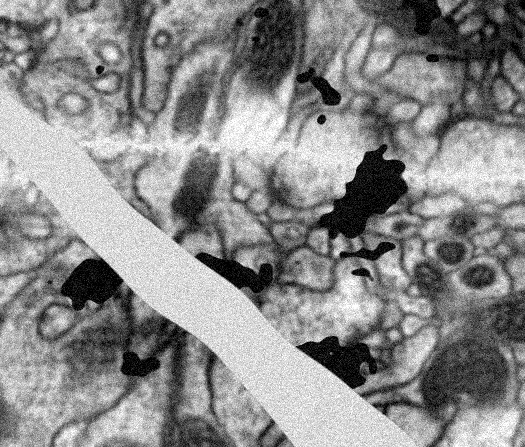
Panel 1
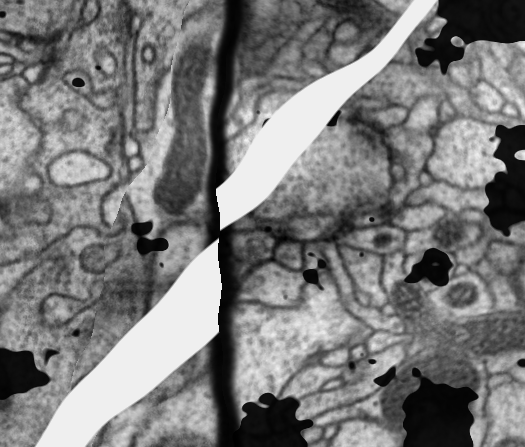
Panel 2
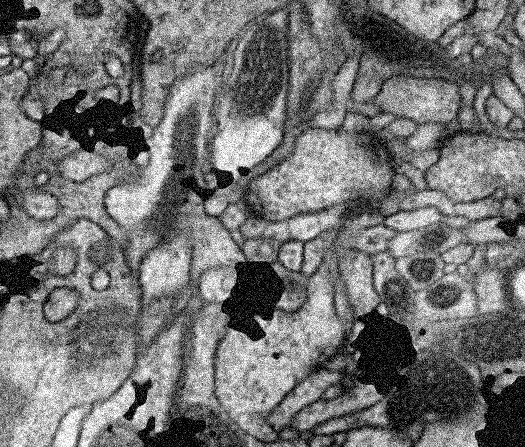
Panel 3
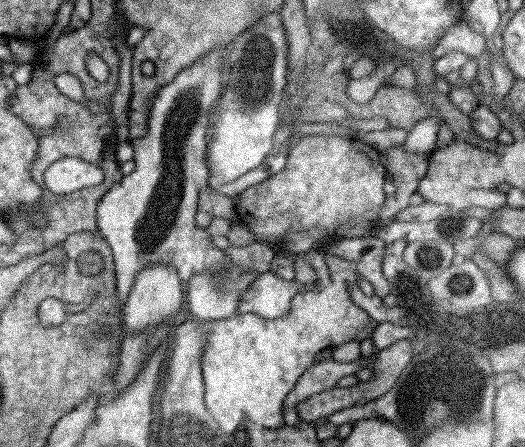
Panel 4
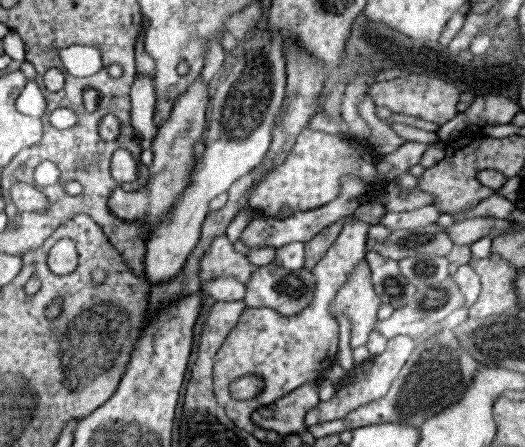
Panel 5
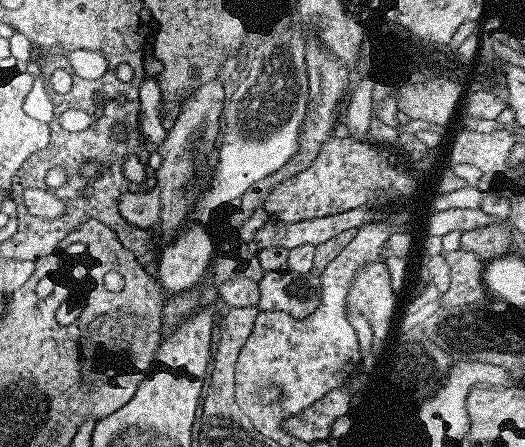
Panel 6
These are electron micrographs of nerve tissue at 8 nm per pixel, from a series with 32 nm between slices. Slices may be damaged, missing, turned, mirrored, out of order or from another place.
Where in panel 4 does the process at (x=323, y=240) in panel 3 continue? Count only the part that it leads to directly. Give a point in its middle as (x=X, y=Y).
(x=306, y=274)

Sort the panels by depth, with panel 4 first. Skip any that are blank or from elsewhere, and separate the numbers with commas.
4, 2, 1, 3, 6, 5

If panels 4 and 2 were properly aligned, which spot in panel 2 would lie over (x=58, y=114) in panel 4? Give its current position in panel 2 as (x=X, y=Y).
(x=66, y=109)

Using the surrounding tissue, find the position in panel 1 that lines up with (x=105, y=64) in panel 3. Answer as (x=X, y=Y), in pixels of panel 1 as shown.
(x=102, y=55)

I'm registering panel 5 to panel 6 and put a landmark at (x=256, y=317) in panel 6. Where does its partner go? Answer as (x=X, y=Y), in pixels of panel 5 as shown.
(x=240, y=312)

